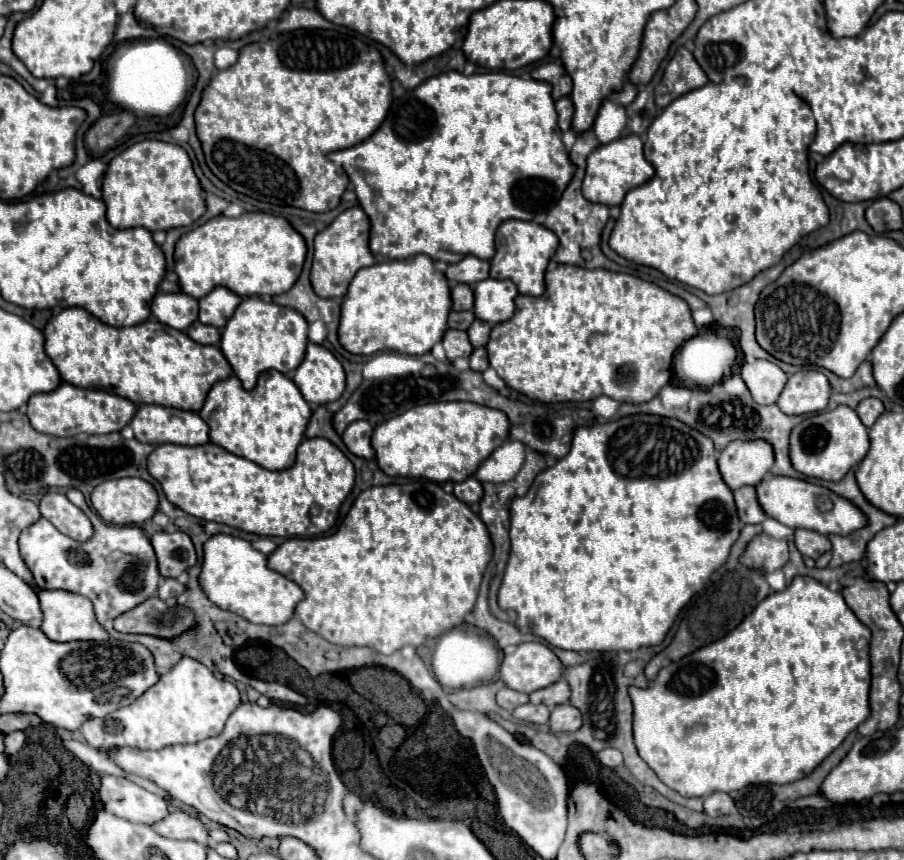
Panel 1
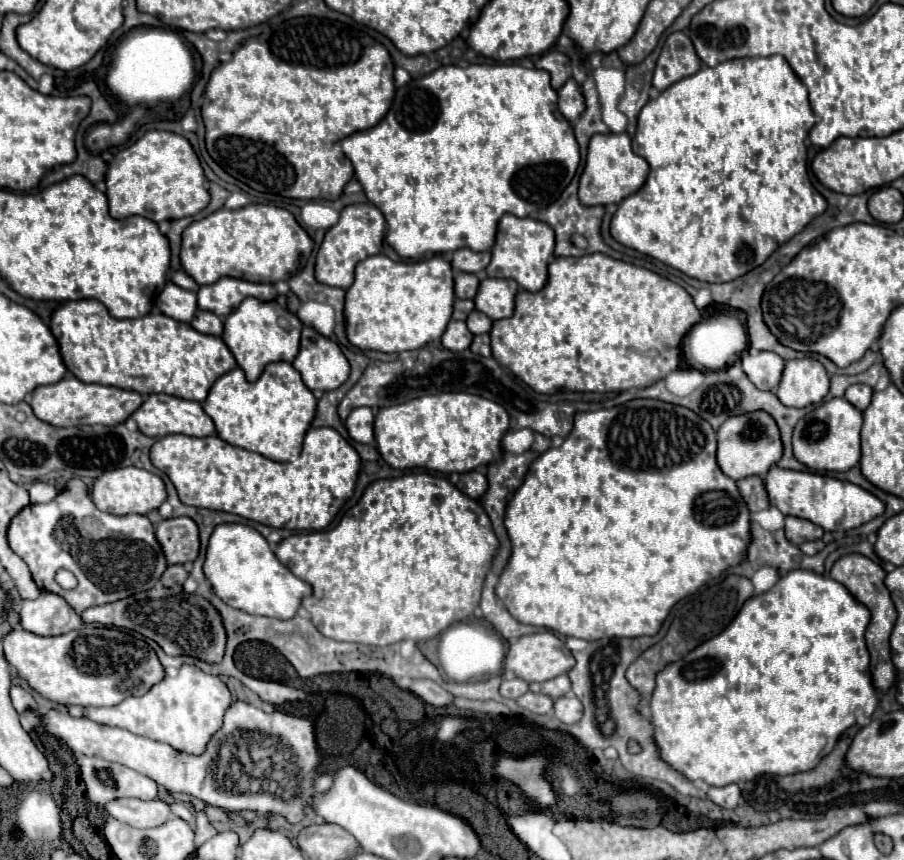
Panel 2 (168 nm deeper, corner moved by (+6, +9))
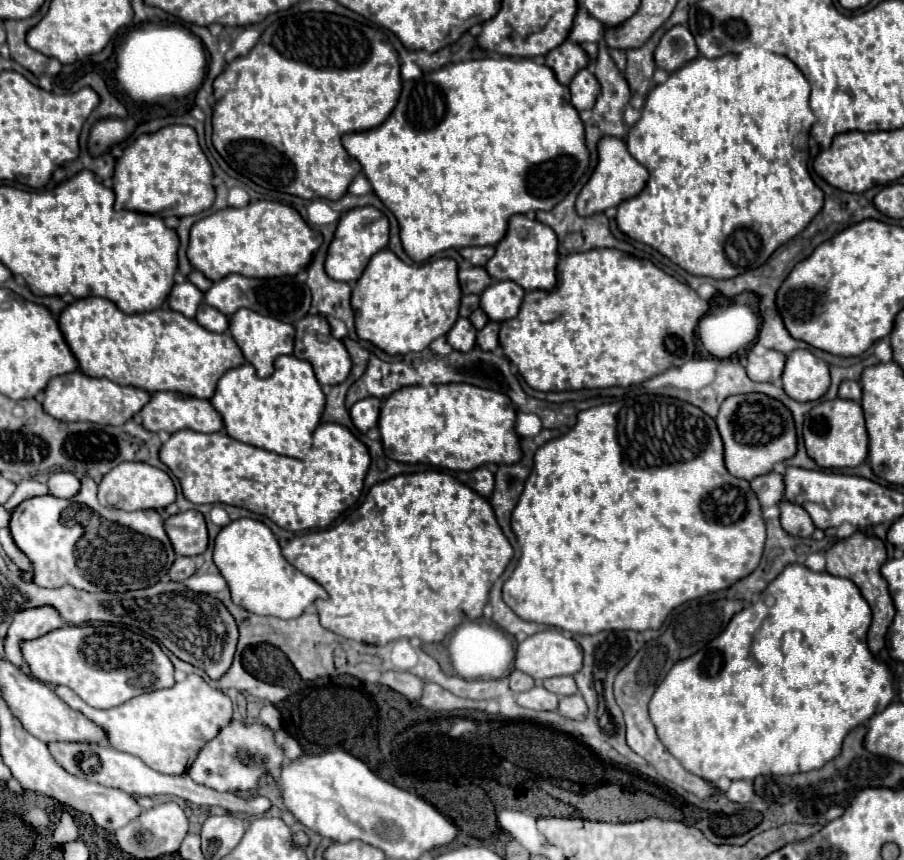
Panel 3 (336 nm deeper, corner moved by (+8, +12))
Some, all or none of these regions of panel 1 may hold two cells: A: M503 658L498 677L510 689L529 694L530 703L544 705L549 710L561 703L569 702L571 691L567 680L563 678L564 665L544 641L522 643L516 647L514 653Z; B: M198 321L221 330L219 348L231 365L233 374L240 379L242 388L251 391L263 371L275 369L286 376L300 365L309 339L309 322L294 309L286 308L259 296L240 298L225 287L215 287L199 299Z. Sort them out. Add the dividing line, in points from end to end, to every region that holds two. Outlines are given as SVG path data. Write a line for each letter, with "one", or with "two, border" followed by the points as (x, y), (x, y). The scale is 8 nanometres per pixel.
A: two, border (562, 678), (533, 690), (529, 694)
B: two, border (242, 298), (232, 314), (220, 329)

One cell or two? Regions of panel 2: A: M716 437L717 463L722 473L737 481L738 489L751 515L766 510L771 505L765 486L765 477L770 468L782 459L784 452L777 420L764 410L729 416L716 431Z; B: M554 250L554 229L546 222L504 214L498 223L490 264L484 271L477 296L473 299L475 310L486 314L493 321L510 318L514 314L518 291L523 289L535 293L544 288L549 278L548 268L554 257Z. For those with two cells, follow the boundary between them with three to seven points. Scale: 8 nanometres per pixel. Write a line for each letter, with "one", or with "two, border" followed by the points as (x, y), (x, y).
A: two, border (764, 477), (754, 474), (736, 480)
B: two, border (484, 276), (510, 278), (520, 289)

